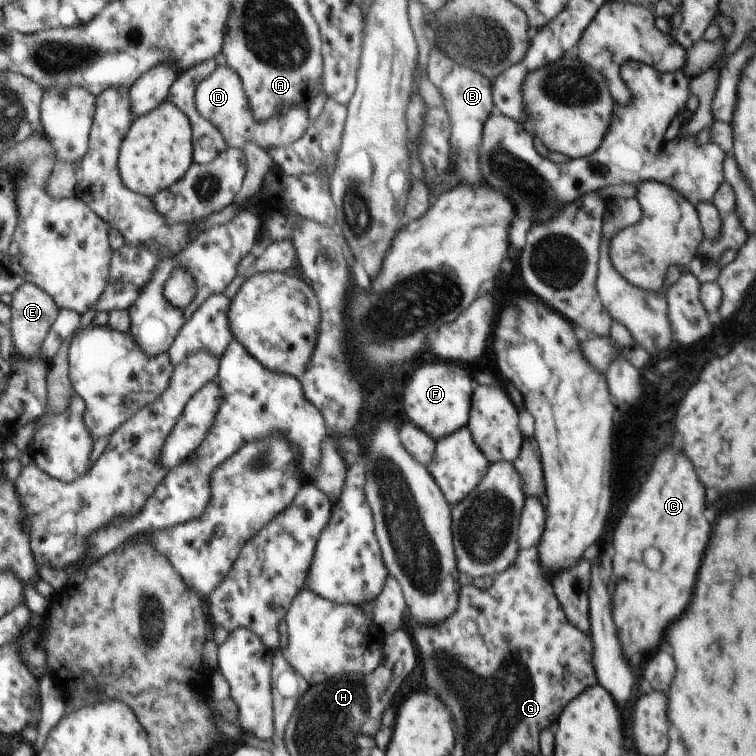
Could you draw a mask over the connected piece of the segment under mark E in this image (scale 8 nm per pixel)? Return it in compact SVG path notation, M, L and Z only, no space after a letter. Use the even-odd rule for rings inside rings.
M28 281L22 283L22 286L11 295L12 300L9 307L11 308L11 336L15 354L24 356L24 358L38 358L38 360L46 362L42 358L40 350L43 349L44 338L54 328L62 308L60 308L59 304L55 302L55 299L47 291L34 286L34 284Z

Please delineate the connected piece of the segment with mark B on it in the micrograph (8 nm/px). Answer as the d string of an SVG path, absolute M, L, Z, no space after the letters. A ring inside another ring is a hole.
M432 48L428 60L427 76L444 97L444 107L451 124L450 146L452 146L452 162L456 164L456 174L458 178L462 178L462 183L468 182L474 186L484 181L478 166L478 152L484 123L494 107L493 84L489 78L484 78L484 75L472 68L456 64L454 60L446 58L436 48Z

